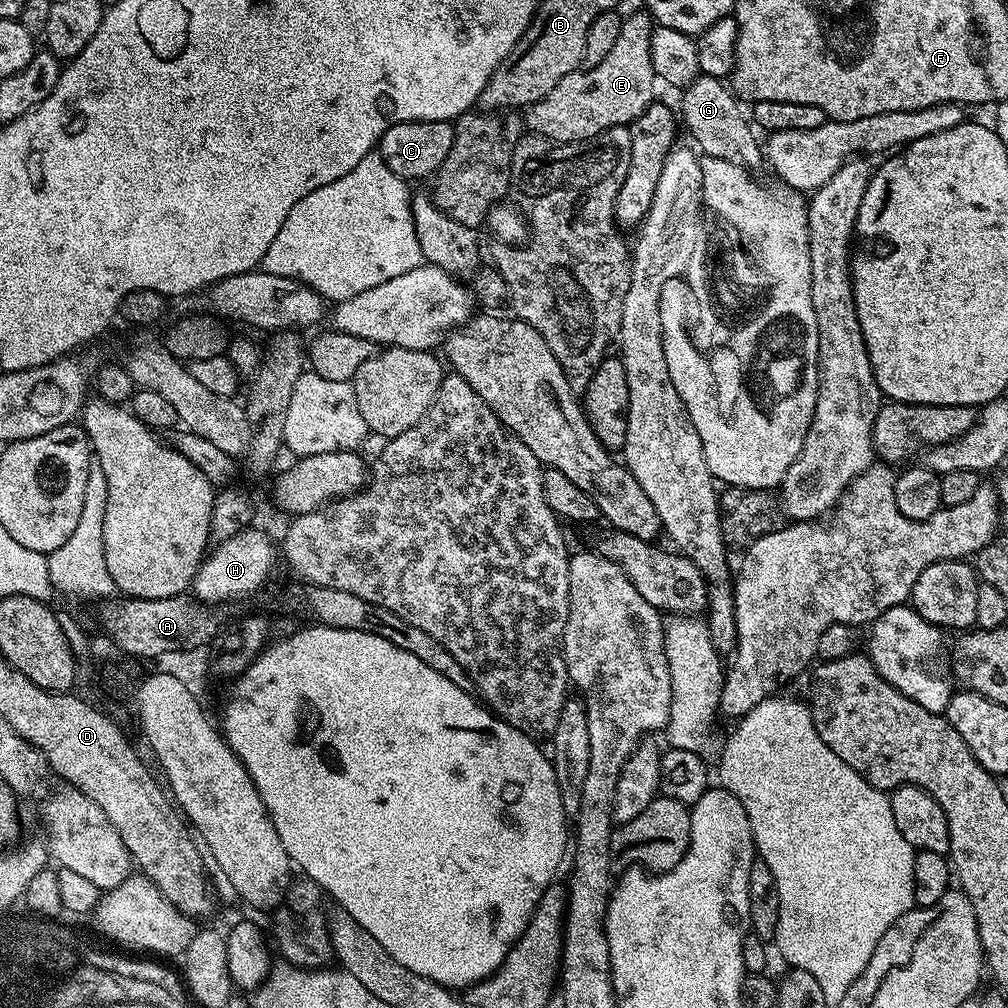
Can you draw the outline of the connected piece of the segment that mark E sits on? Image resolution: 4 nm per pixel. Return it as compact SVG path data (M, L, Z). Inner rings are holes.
M647 11L632 12L622 19L622 30L618 42L610 49L610 54L598 62L598 66L587 70L577 70L566 74L550 94L546 94L537 104L531 105L526 112L526 128L529 133L556 140L560 144L577 144L579 140L593 140L608 128L623 128L631 125L646 109L654 103L652 91L658 87L656 71L650 58L650 42L654 21Z

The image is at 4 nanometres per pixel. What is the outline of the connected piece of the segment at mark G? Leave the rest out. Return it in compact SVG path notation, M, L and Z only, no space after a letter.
M697 75L681 95L680 108L678 107L681 121L683 125L685 122L705 157L722 158L746 170L754 170L752 168L763 163L763 149L761 143L754 138L755 129L746 118L744 121L738 110L740 104L737 97L719 77Z

